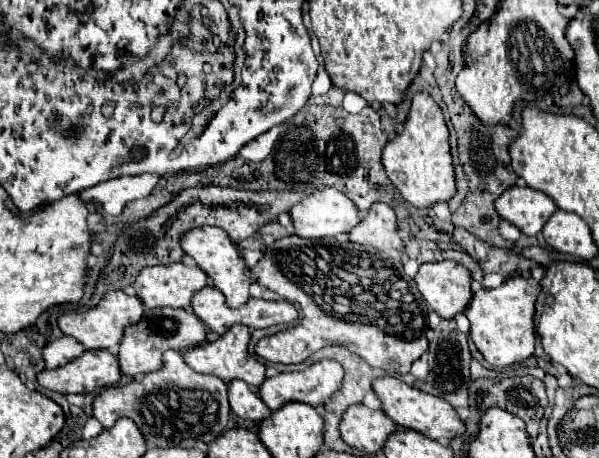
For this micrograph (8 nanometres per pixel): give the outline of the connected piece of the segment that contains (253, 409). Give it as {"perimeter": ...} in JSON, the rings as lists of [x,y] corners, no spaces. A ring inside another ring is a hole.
{"perimeter":[[[231,380],[227,384],[229,390],[229,404],[231,410],[243,418],[243,420],[253,420],[253,422],[261,422],[265,418],[269,418],[271,410],[265,406],[265,402],[261,402],[259,394],[255,390],[251,390],[251,386],[247,382],[241,380]]]}

